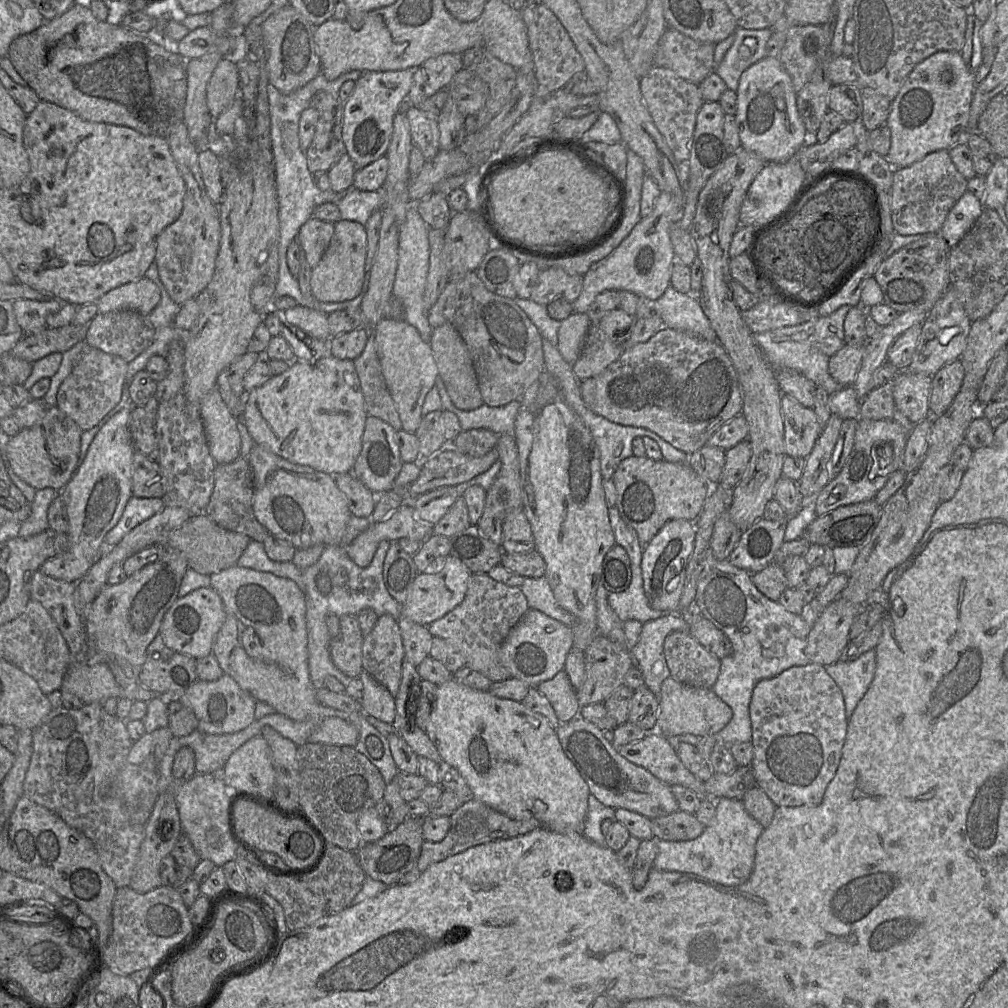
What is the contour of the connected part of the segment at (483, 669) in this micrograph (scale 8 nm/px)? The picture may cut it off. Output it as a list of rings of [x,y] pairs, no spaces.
[[[471,573],[463,601],[442,618],[429,624],[428,630],[433,637],[445,639],[454,646],[464,656],[465,666],[492,682],[499,682],[511,677],[500,663],[500,646],[528,609],[521,588],[498,582],[486,573]]]

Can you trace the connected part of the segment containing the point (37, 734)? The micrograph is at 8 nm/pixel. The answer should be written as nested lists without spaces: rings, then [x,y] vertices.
[[[101,703],[84,704],[80,709],[52,709],[33,730],[33,751],[23,783],[23,795],[32,802],[58,815],[68,826],[82,832],[93,843],[102,869],[117,888],[130,885],[140,845],[145,838],[145,825],[132,824],[122,802],[100,794],[101,784],[123,766],[134,741],[126,723],[108,714]]]

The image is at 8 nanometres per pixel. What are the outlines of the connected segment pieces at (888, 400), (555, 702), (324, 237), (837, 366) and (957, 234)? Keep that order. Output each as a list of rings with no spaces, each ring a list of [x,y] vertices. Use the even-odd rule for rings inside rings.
[[[894,381],[872,389],[860,402],[860,416],[869,420],[891,420],[896,409],[893,397]]]
[[[564,669],[553,678],[538,684],[536,688],[549,700],[561,723],[567,723],[579,715],[581,705]]]
[[[311,217],[299,229],[296,241],[312,269],[318,265],[330,244],[334,234],[334,224]]]
[[[863,345],[844,346],[829,358],[828,368],[832,378],[844,385],[852,386],[863,358]]]
[[[966,191],[949,211],[939,233],[950,247],[955,246],[981,215],[983,202]]]

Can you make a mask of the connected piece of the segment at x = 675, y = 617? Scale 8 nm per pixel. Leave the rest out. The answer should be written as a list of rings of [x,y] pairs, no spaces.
[[[666,613],[643,623],[639,640],[630,649],[633,666],[639,668],[644,684],[659,697],[662,682],[670,676],[664,656],[664,640],[674,631],[688,631],[679,613]]]

